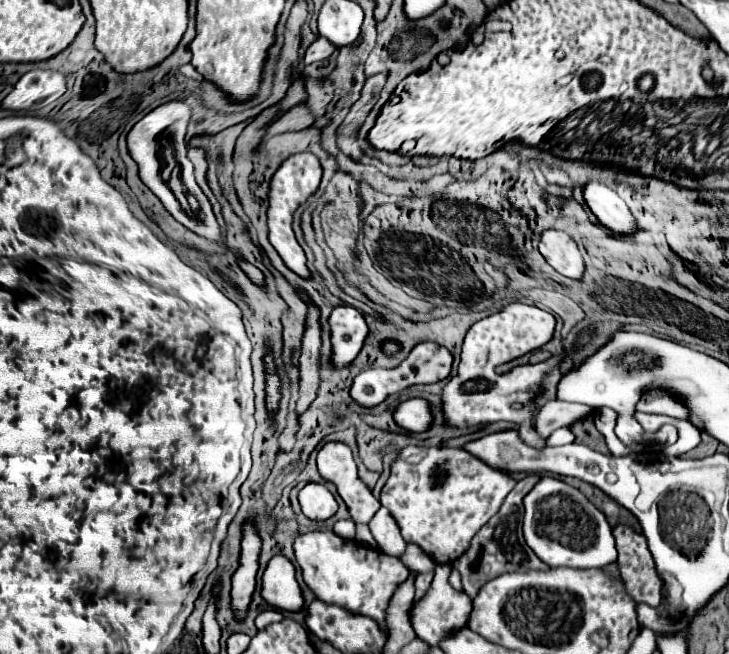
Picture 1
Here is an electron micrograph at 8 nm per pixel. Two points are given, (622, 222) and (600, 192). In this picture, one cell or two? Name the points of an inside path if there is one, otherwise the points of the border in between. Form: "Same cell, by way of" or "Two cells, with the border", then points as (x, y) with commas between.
Same cell, by way of (608, 207)

